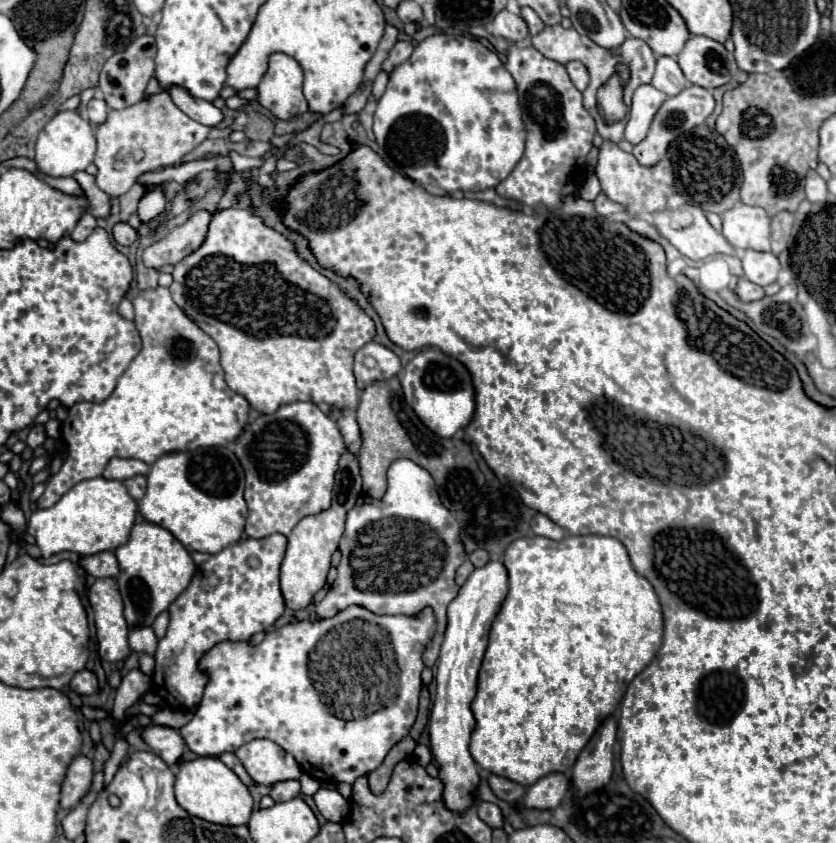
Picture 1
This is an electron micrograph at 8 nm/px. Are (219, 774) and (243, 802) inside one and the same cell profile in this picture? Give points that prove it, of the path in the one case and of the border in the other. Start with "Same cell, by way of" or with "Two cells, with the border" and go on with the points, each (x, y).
Same cell, by way of (229, 795)

